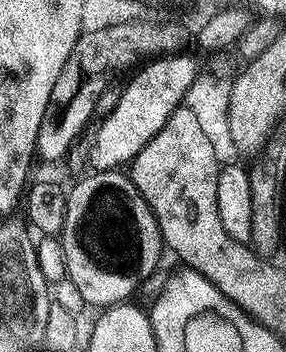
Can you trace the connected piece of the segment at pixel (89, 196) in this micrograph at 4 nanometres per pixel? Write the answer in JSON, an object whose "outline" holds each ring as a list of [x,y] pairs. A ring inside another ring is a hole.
{"outline":[[[93,171],[89,175],[73,186],[68,186],[65,194],[65,218],[59,240],[65,256],[66,274],[71,283],[79,287],[79,295],[83,295],[86,306],[112,307],[128,302],[132,298],[129,296],[140,290],[147,275],[155,271],[163,256],[163,242],[159,223],[151,207],[147,207],[143,195],[139,195],[135,183],[128,175],[121,171]]]}

